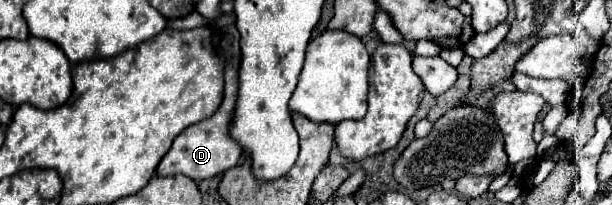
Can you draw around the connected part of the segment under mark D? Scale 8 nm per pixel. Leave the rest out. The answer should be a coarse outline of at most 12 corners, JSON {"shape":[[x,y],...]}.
{"shape":[[224,28],[225,98],[181,132],[157,176],[195,182],[223,174],[243,156],[229,134],[237,100],[240,34]]}

